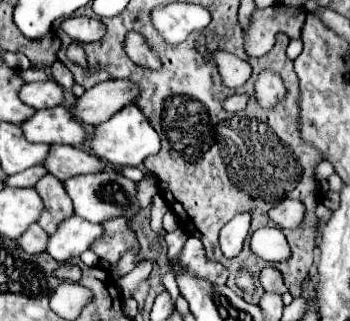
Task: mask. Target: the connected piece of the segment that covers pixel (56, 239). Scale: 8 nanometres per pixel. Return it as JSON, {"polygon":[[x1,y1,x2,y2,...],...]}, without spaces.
{"polygon":[[73,215,69,219,65,219,57,233,49,237,49,247,47,253,59,261,65,263,71,257,79,257,83,251,91,249,91,245,95,243,95,239,103,237,103,227,83,221,81,217]]}

